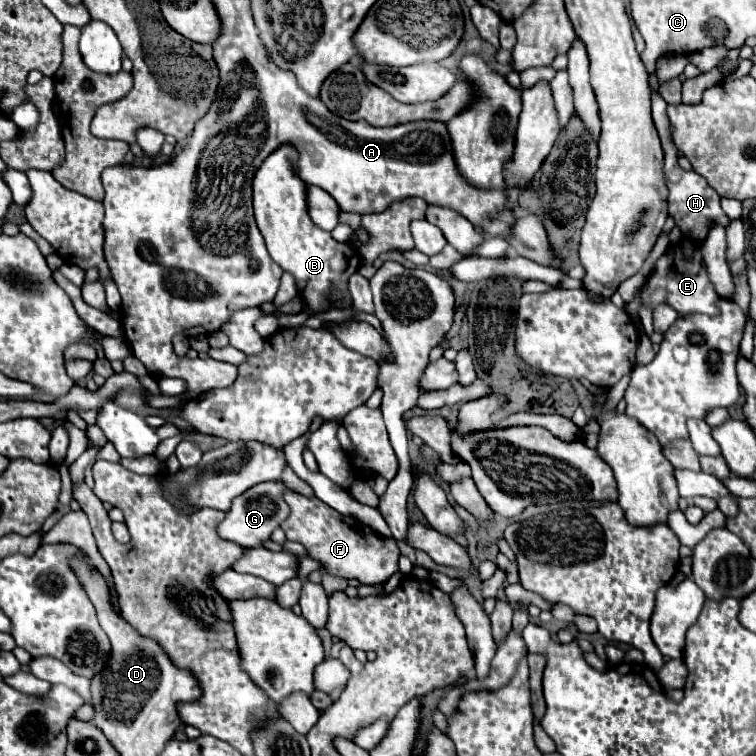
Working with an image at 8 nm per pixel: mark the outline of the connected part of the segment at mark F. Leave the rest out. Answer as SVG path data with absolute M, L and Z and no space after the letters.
M291 491L287 493L287 503L291 507L291 515L287 521L283 521L281 529L289 541L303 543L309 555L323 563L325 571L345 579L355 577L365 585L387 581L393 573L397 573L397 543L389 543L387 537L363 525L355 517L343 517L317 497L303 497L301 493Z

